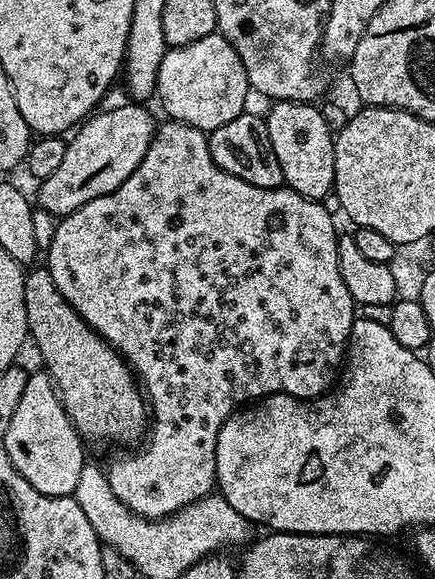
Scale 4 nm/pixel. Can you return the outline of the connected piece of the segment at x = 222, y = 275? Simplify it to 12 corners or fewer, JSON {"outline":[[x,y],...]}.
{"outline":[[169,120],[58,219],[59,294],[151,413],[107,463],[161,520],[242,406],[334,387],[324,203]]}

